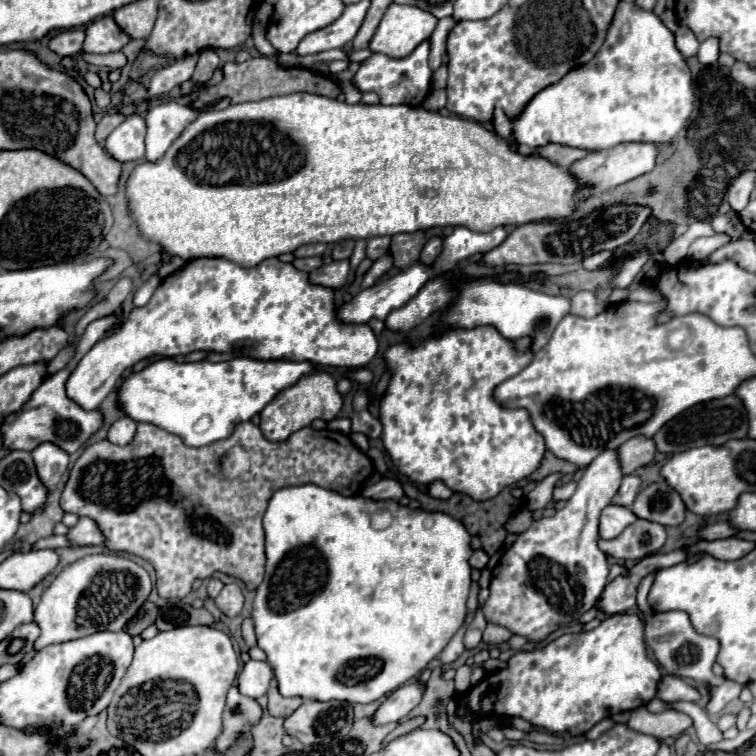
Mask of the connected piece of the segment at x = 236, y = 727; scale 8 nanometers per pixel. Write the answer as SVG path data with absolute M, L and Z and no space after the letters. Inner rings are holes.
M232 685L222 713L222 733L216 737L212 749L216 753L228 751L244 731L250 731L254 725L260 723L262 713L264 711L256 699L242 695L238 687Z

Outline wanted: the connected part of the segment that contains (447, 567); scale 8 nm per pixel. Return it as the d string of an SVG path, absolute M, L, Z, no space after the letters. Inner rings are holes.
M296 485L278 489L266 509L264 515L264 531L266 531L266 575L260 587L256 589L252 621L256 627L258 647L266 653L270 667L278 679L280 693L284 697L302 697L314 701L348 701L348 703L374 703L388 693L396 691L400 685L418 677L426 665L440 655L440 651L448 645L454 633L462 627L466 617L466 601L470 591L470 565L468 559L472 555L470 535L460 521L446 513L428 513L422 509L408 509L398 505L396 501L372 501L362 495L344 497L336 491L318 487L318 485Z

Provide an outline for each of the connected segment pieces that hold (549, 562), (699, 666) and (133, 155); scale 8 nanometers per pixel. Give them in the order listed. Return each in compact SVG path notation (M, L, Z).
M604 451L600 453L586 469L582 479L576 485L576 493L566 501L564 509L556 511L552 517L536 519L526 531L518 533L514 545L506 549L502 559L492 571L490 581L490 597L484 603L482 611L488 623L502 625L514 635L522 635L532 643L544 641L550 633L554 633L560 625L578 621L580 615L590 611L596 601L600 599L600 593L604 591L608 583L610 563L606 559L606 553L598 547L598 517L600 511L612 503L612 497L616 495L616 489L620 487L622 471L616 457L616 451Z
M666 611L666 613L654 613L652 621L646 625L646 643L652 649L656 661L666 669L670 675L688 677L698 683L712 683L712 665L718 655L720 643L714 637L698 635L688 619L688 613L684 611Z
M130 115L108 135L106 151L116 161L140 161L144 159L144 135L144 119L140 115Z

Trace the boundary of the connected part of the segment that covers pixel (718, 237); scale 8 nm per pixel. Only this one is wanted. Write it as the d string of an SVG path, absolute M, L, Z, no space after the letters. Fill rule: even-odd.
M714 233L712 237L700 237L696 239L690 249L688 249L688 259L694 259L694 261L702 261L706 259L710 253L714 253L716 249L720 249L722 245L730 243L732 237L728 233Z

